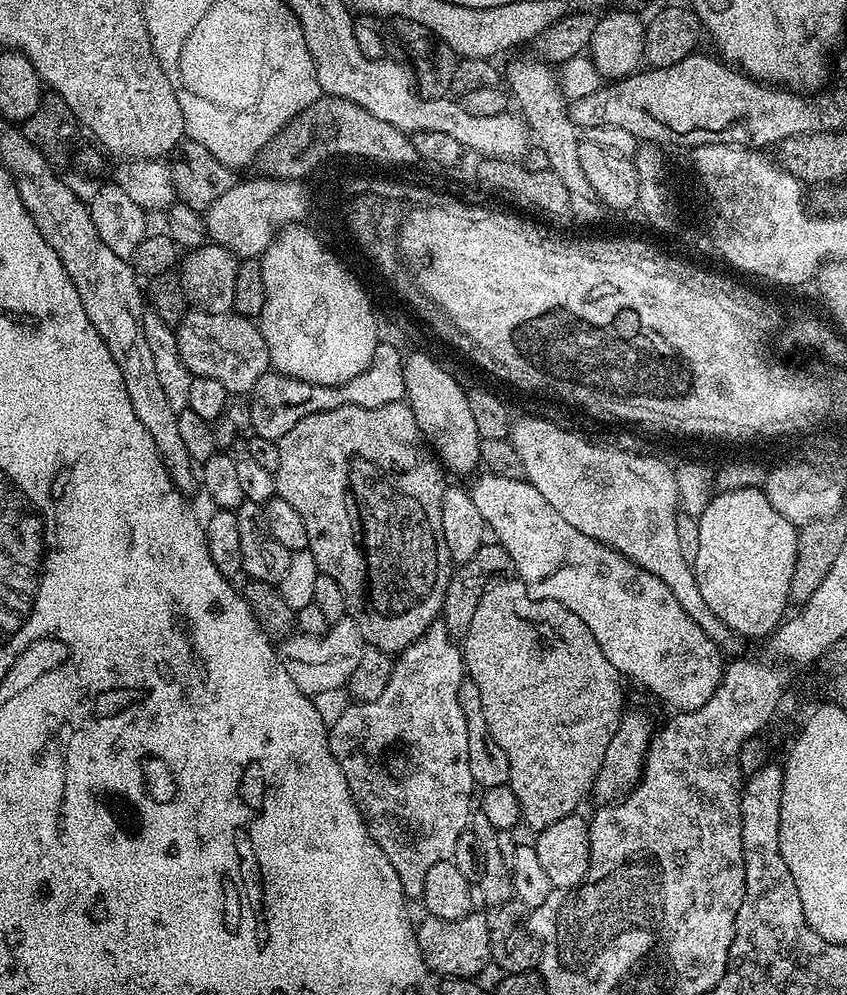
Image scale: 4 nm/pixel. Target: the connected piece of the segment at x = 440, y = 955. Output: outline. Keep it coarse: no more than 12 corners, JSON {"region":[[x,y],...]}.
{"region":[[429,915],[418,950],[440,978],[476,978],[492,951],[487,915]]}

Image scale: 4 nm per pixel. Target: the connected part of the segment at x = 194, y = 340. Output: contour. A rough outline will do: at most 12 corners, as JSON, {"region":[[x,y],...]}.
{"region":[[189,311],[175,329],[193,376],[247,394],[270,370],[249,317]]}

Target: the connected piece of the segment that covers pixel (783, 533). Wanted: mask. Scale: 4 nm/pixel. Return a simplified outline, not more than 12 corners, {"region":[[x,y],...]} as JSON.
{"region":[[760,488],[699,516],[706,606],[742,637],[790,608],[797,525]]}

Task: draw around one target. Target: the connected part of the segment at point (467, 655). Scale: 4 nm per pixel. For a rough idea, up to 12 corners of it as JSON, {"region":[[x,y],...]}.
{"region":[[494,582],[462,638],[533,833],[626,711],[578,614]]}

